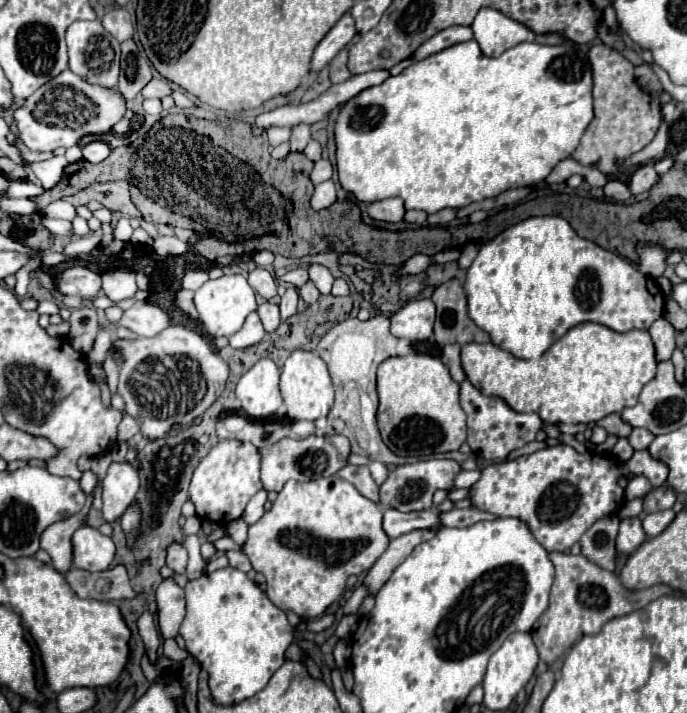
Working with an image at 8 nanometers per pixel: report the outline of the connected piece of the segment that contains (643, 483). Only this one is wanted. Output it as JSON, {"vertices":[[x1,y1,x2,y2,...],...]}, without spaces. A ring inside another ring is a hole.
{"vertices":[[633,476,625,488,625,498,633,500,633,498,643,498,653,486,649,484,649,480,645,476]]}

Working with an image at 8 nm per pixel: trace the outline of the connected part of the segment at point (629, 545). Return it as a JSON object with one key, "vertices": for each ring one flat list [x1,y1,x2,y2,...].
{"vertices":[[625,518,621,520,619,534,617,534,617,552,631,554,645,542,645,532,639,518]]}

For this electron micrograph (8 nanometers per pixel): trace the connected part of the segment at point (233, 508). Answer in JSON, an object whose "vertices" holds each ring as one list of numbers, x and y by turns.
{"vertices":[[239,440,217,442,195,468,191,478,189,500,195,504,197,516,201,520,209,520,215,524,229,524,241,518,247,502,263,488,259,480,259,464,261,454,255,444]]}

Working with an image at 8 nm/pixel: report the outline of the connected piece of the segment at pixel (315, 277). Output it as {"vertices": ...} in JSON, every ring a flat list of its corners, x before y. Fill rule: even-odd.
{"vertices":[[311,264,309,266,309,276,311,276,311,282,319,288,321,294,329,294,331,292,331,286,333,286,333,276,329,272,329,268,321,266,321,264]]}

